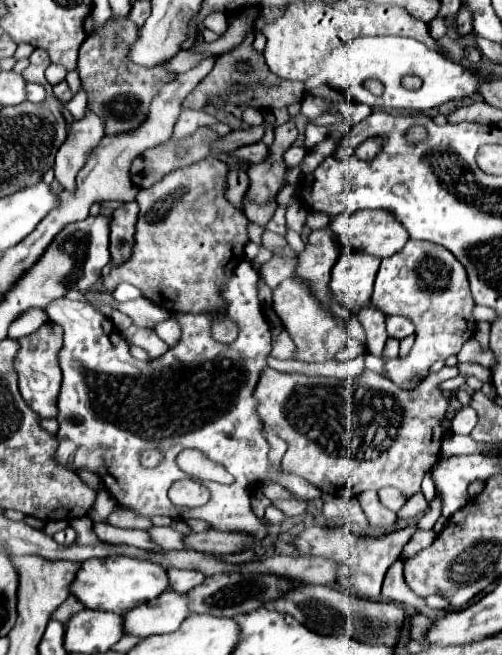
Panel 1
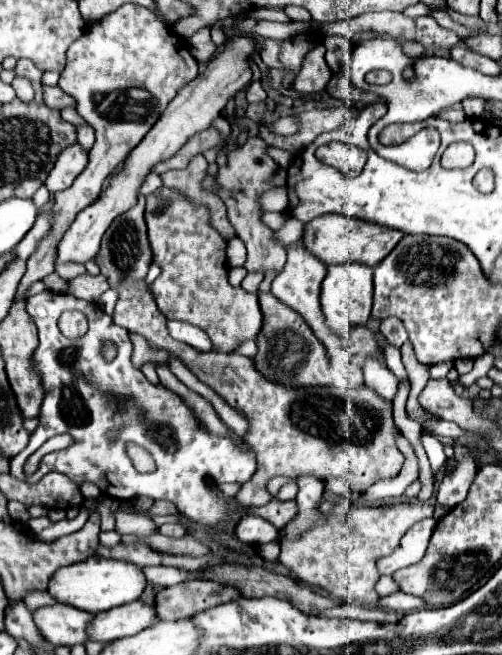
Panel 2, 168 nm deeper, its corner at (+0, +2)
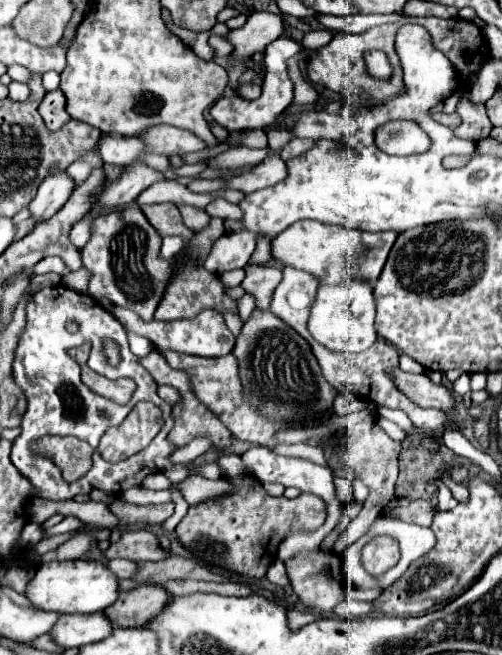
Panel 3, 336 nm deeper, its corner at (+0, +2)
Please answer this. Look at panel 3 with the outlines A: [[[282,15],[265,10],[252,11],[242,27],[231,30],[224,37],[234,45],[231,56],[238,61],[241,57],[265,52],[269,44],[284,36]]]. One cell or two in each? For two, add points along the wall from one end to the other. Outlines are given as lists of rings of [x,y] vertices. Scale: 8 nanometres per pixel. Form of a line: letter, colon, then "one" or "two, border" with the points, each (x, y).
A: one

